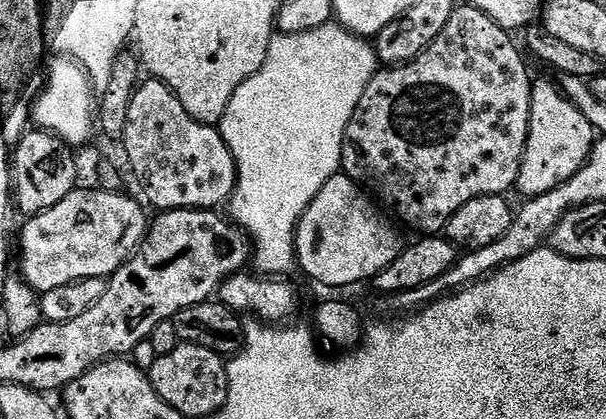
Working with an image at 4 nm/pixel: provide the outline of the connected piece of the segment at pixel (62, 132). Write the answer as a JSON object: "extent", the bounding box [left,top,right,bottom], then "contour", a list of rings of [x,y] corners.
{"extent":[31,55,95,147],"contour":[[[65,55],[58,56],[53,66],[48,66],[44,78],[45,90],[31,105],[31,121],[38,130],[53,133],[74,147],[85,145],[95,133],[95,94],[85,69]]]}

